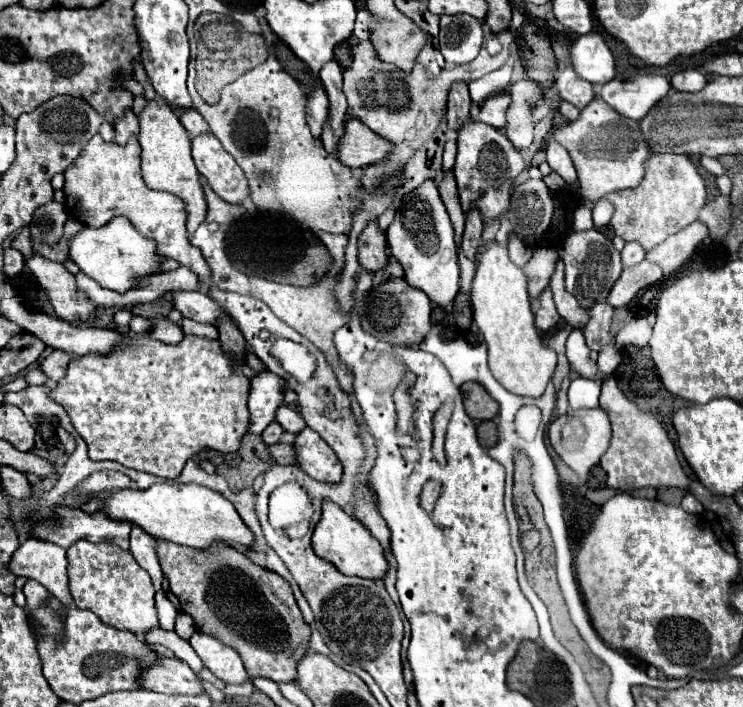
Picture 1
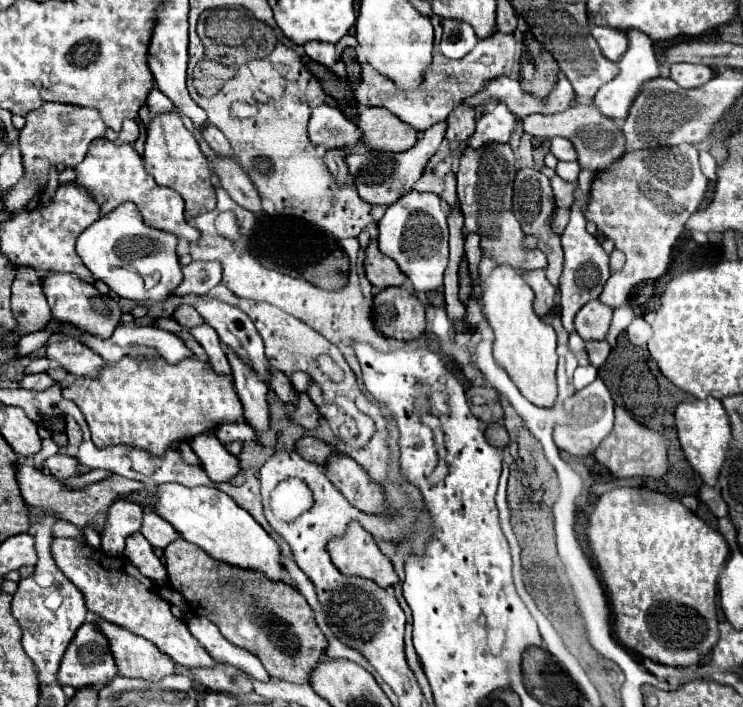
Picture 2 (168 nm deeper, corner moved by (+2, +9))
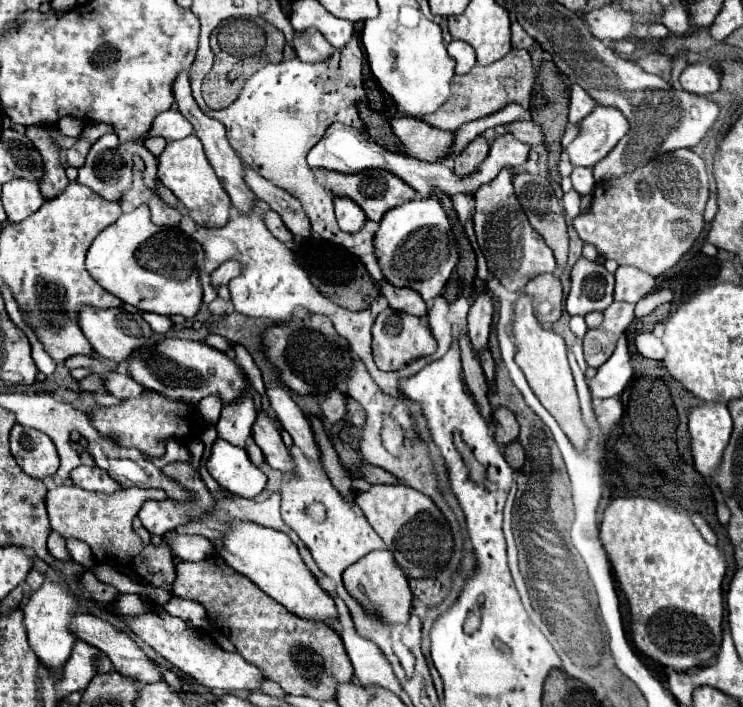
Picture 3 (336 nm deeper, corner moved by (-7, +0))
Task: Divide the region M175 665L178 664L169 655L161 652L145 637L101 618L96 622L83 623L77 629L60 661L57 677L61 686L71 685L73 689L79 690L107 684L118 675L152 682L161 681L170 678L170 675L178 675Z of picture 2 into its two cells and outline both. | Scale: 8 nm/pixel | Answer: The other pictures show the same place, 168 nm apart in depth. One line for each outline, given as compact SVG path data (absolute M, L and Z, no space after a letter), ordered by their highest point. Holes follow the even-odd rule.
M102 618L96 621L96 625L108 639L118 675L152 682L178 675L175 671L178 664L145 637Z
M96 622L83 623L81 628L77 629L73 640L68 643L60 661L57 674L60 685L71 685L76 690L91 686L99 687L99 685L107 684L116 676L118 676L118 668L107 637Z

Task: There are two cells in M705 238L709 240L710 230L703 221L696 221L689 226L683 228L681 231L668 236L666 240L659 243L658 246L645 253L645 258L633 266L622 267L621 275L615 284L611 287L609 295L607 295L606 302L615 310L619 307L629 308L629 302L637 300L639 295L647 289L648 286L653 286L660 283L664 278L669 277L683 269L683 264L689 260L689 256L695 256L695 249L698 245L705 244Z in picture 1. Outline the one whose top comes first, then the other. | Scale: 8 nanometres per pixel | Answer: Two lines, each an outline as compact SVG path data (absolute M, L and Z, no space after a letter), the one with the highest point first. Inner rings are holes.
M696 221L681 231L668 236L658 246L645 253L645 259L658 264L664 277L669 277L683 269L683 264L689 260L689 256L695 256L698 245L705 244L705 238L709 240L710 230L703 221Z
M645 258L640 264L622 267L621 275L611 287L606 302L614 310L619 307L629 308L633 298L635 302L644 289L659 284L664 278L661 267Z

